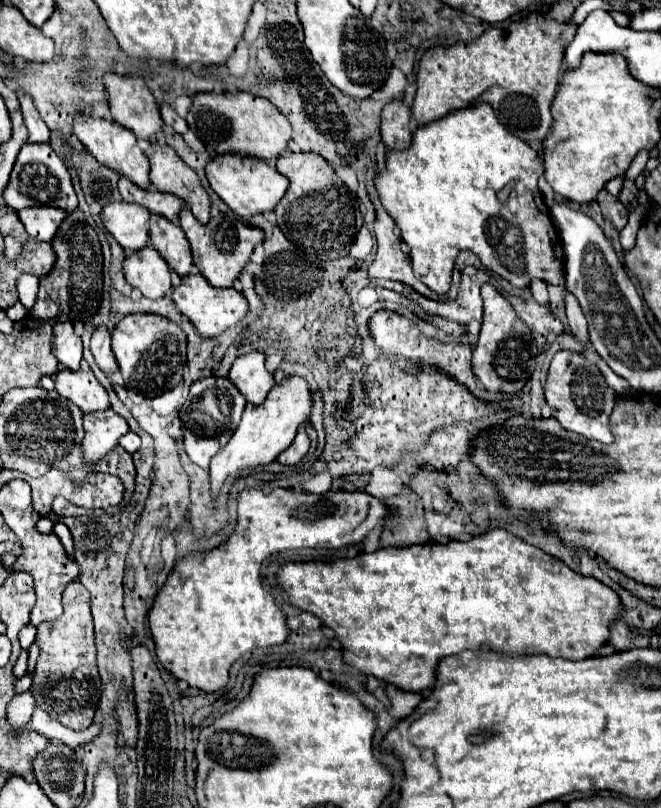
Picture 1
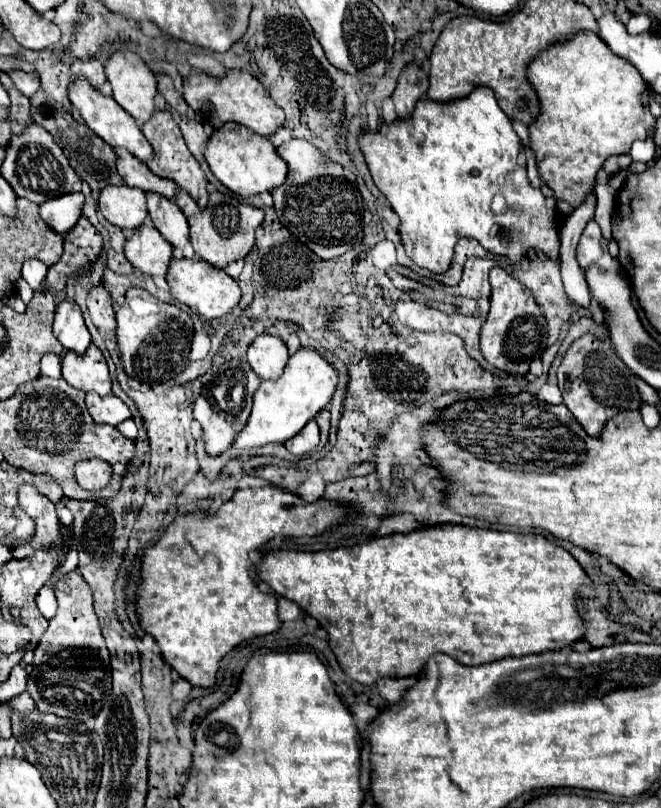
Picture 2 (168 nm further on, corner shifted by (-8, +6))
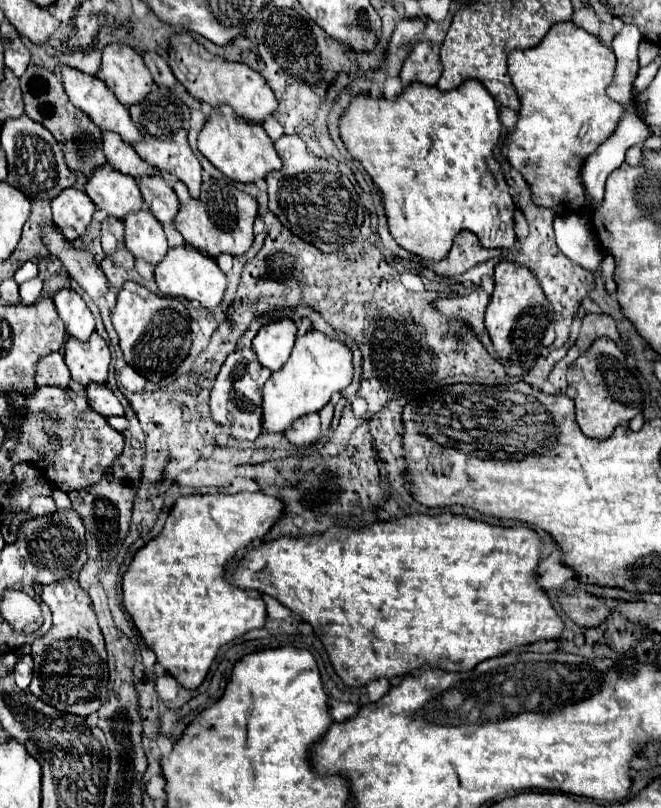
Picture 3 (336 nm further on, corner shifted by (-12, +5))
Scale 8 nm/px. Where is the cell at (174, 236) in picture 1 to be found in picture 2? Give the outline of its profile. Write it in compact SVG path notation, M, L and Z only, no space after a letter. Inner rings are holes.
M146 195L148 197L148 215L154 227L162 233L162 237L174 245L184 247L188 243L188 221L180 207L172 199L164 199L162 195Z

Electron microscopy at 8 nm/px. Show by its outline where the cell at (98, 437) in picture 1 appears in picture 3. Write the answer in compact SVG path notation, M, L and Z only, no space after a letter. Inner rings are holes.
M90 384L86 388L88 392L88 404L92 406L94 412L98 412L104 418L110 416L124 416L124 406L120 404L120 400L114 396L114 392L108 386L100 386L100 384Z

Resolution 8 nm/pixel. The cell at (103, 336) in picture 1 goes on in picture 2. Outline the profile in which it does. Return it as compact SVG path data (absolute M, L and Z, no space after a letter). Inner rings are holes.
M98 285L98 287L90 289L86 303L88 303L88 311L90 311L90 317L92 317L94 325L96 325L100 331L114 333L114 329L116 329L116 319L114 319L114 311L112 311L110 293L108 293L102 285Z

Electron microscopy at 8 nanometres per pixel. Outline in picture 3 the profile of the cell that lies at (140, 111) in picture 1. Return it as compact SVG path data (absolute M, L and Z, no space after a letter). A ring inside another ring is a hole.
M110 44L104 48L102 74L106 86L126 108L140 104L154 84L144 58L126 44Z

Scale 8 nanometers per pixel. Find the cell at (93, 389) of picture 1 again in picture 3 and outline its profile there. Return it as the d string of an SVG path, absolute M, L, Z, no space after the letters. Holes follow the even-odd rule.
M94 332L84 344L68 338L64 360L74 382L82 386L88 386L92 382L106 384L110 368L110 350L98 332Z

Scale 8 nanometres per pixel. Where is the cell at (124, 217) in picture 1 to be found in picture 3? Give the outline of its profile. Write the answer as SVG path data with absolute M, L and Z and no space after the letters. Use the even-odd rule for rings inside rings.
M104 164L104 168L88 180L86 194L98 210L104 210L108 216L118 220L124 220L130 212L142 210L144 204L138 182L122 172L116 172L108 164Z

